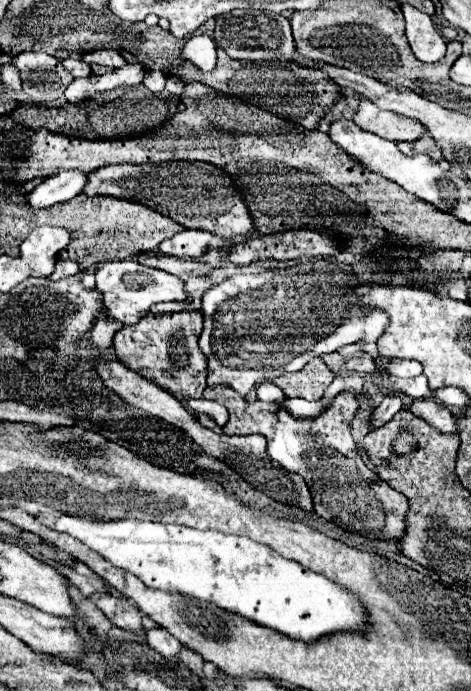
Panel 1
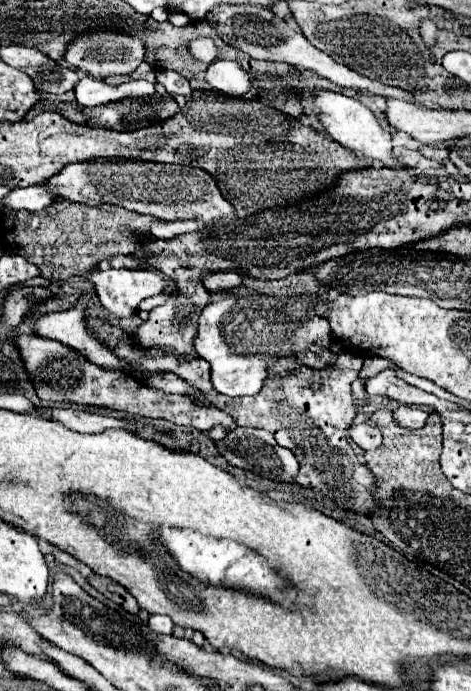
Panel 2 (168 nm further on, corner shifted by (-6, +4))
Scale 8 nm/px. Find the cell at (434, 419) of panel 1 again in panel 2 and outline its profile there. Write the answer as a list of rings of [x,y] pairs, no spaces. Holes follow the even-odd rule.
[[[400,406],[394,410],[394,418],[398,420],[398,424],[406,426],[406,428],[422,428],[428,420],[426,410],[418,408],[418,406]]]

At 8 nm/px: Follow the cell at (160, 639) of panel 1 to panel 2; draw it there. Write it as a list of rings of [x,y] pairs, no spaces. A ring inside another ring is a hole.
[[[154,614],[148,620],[148,626],[152,628],[152,632],[156,634],[172,634],[174,622],[170,620],[170,616],[162,616],[162,614]]]

